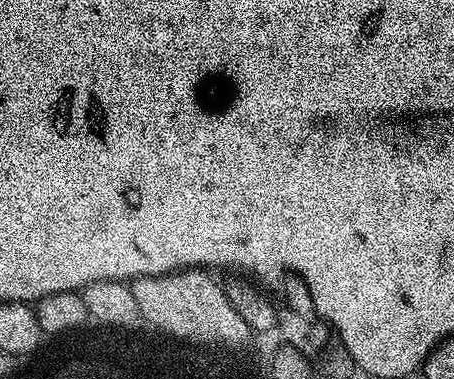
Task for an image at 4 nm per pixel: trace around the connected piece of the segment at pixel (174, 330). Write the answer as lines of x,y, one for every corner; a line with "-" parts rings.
165,273
159,277
139,277
133,282
132,290
138,304
138,311
143,322
155,325
162,333
175,337
178,341
191,341
194,347
208,346
211,341
218,341
224,347
242,347
246,340
252,337
251,329
240,317
237,308
229,302
227,292
210,284
202,274

